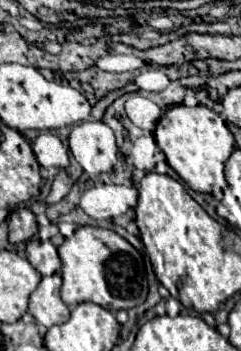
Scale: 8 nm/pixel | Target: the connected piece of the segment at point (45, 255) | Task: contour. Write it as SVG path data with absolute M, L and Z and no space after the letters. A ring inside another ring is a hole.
M29 240L27 242L27 260L35 270L39 270L43 276L51 276L53 272L61 270L61 260L57 254L57 248L49 240Z

